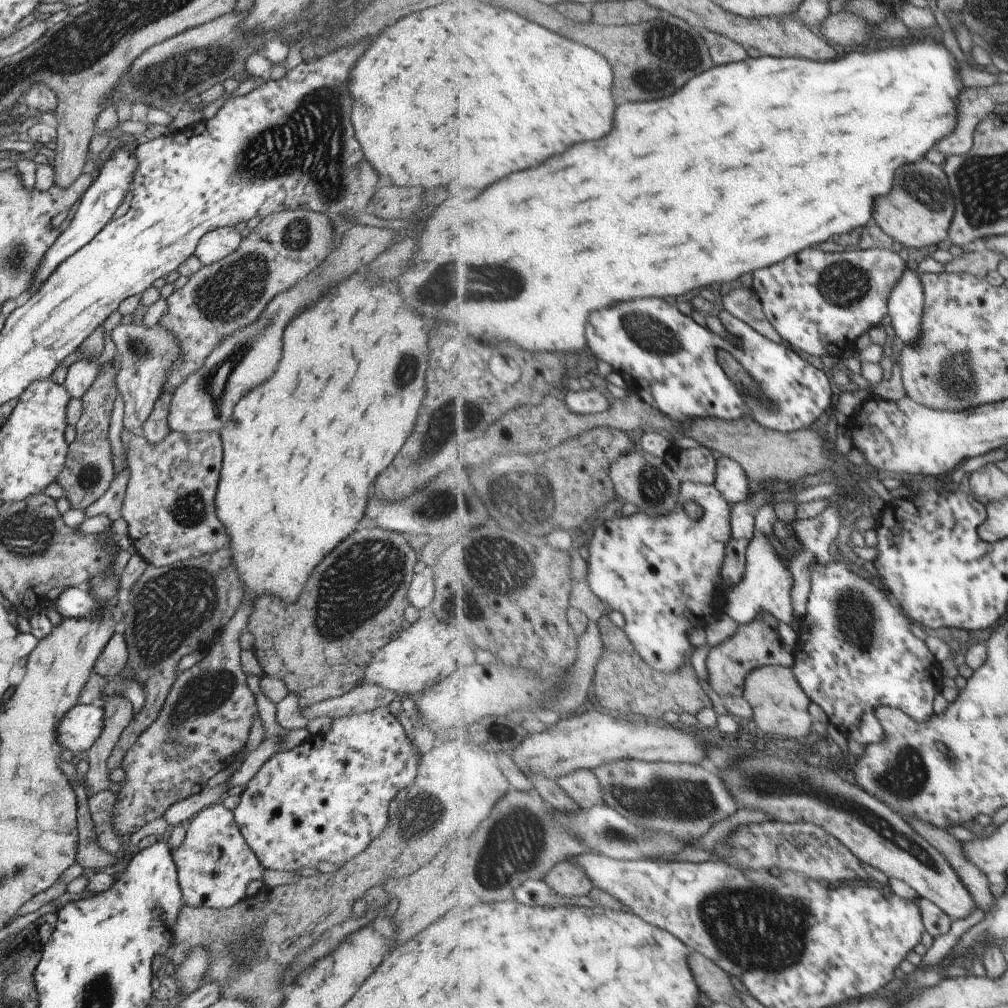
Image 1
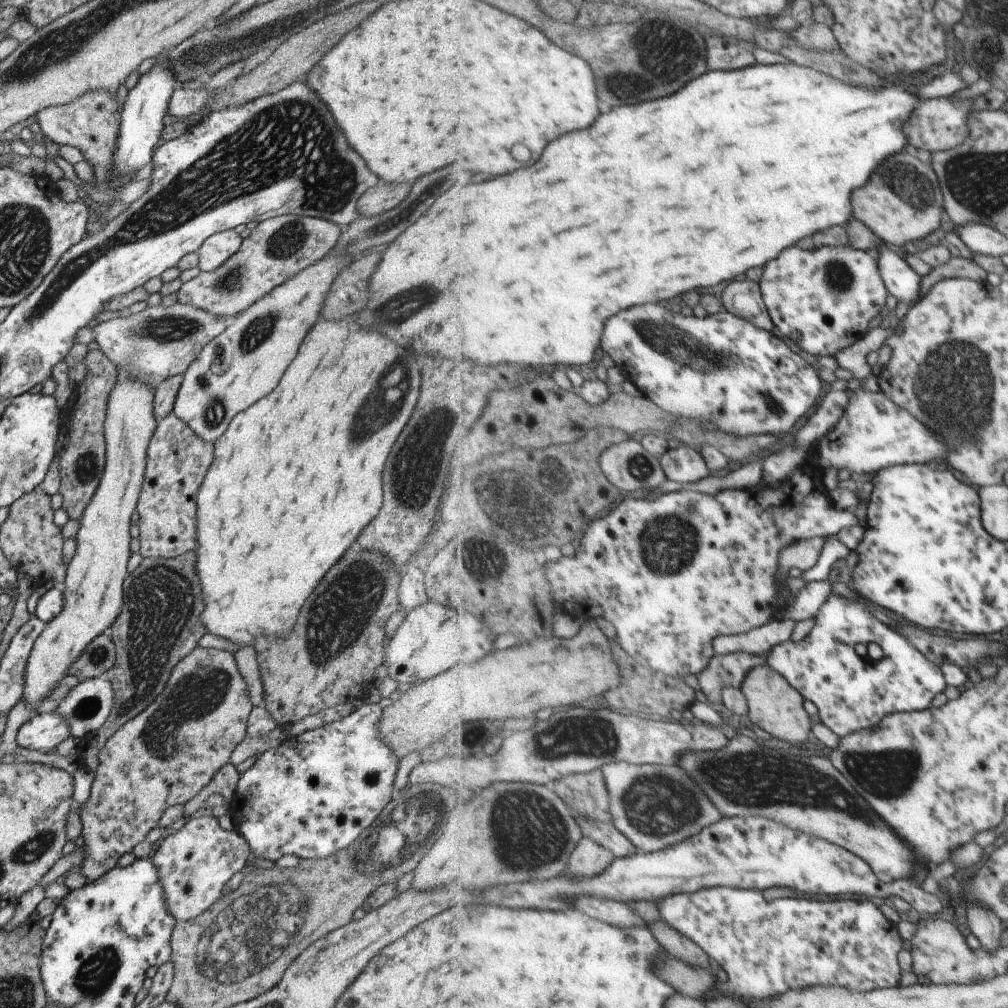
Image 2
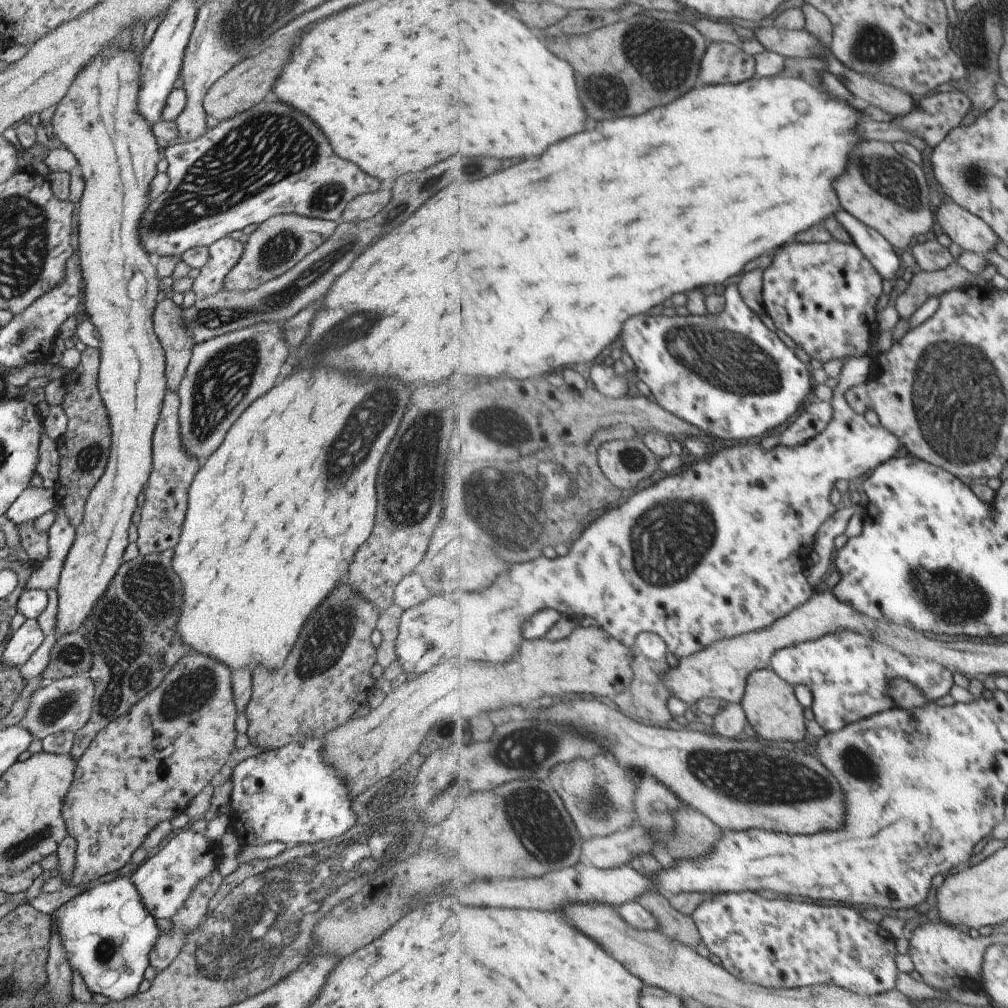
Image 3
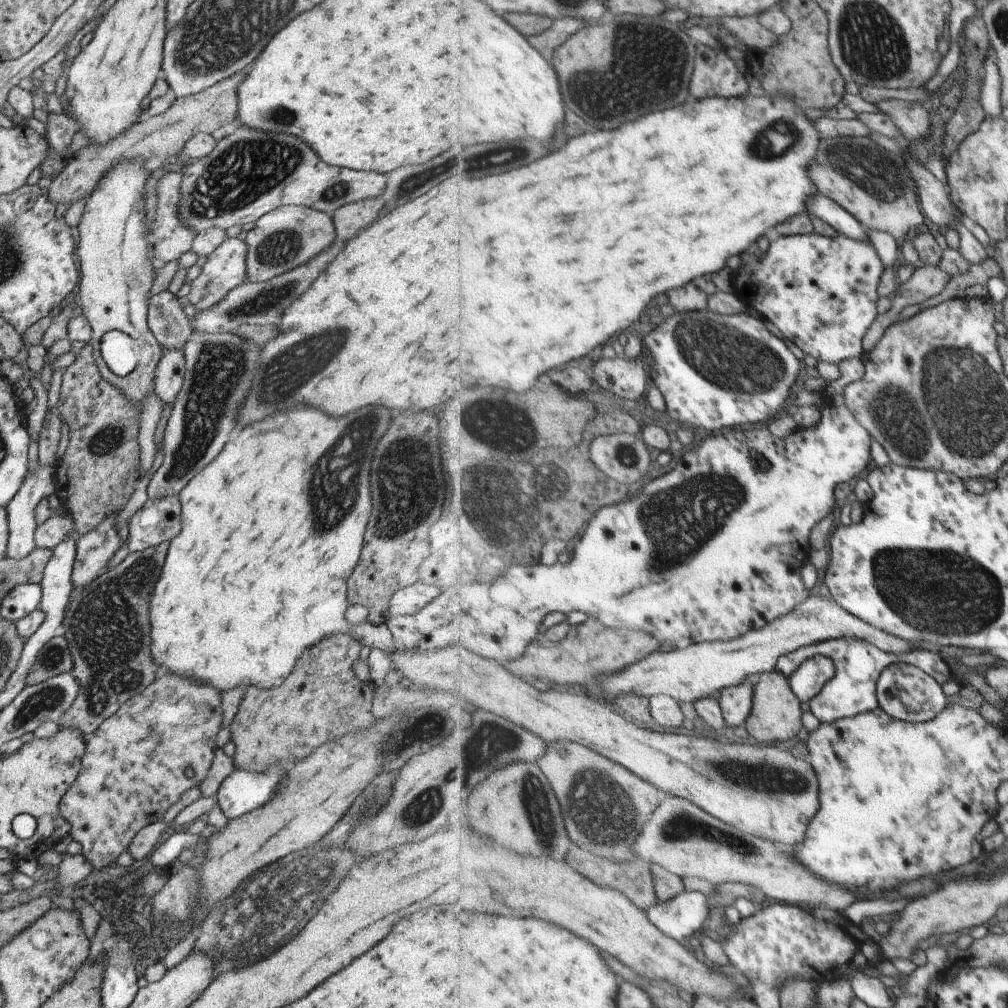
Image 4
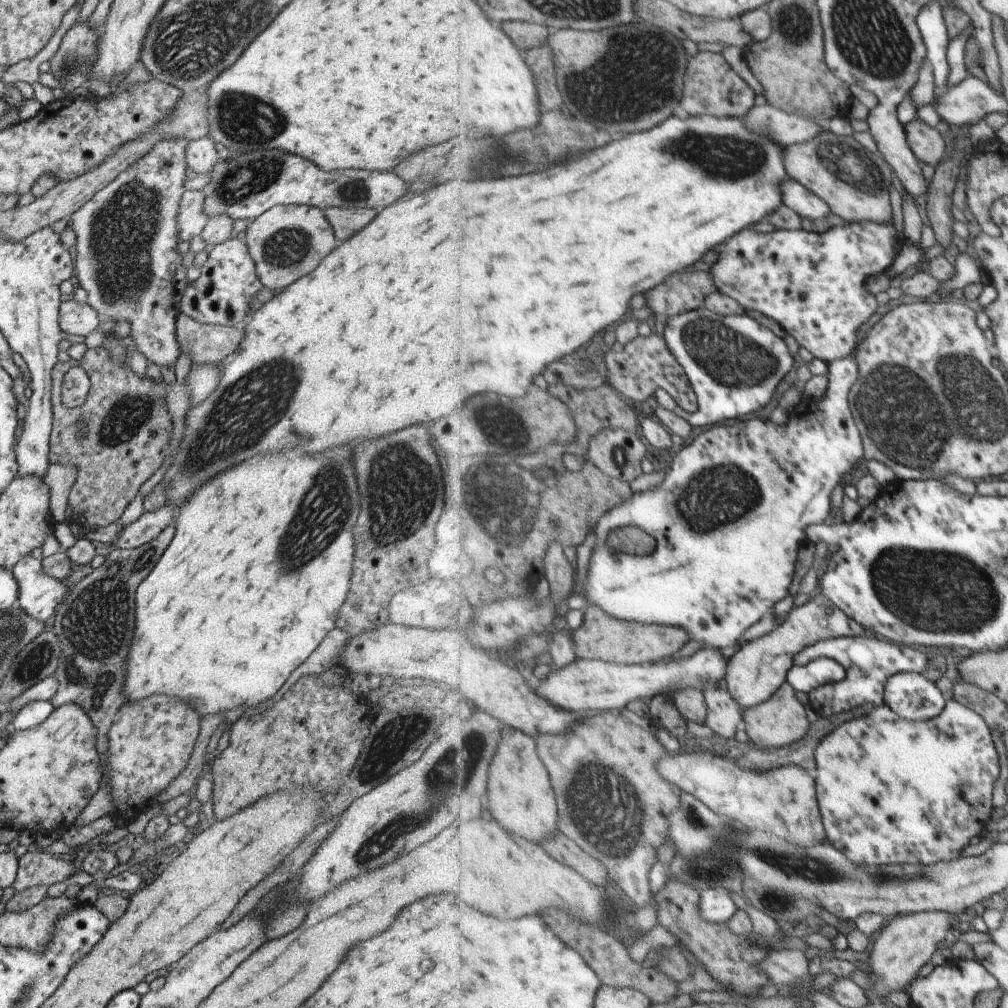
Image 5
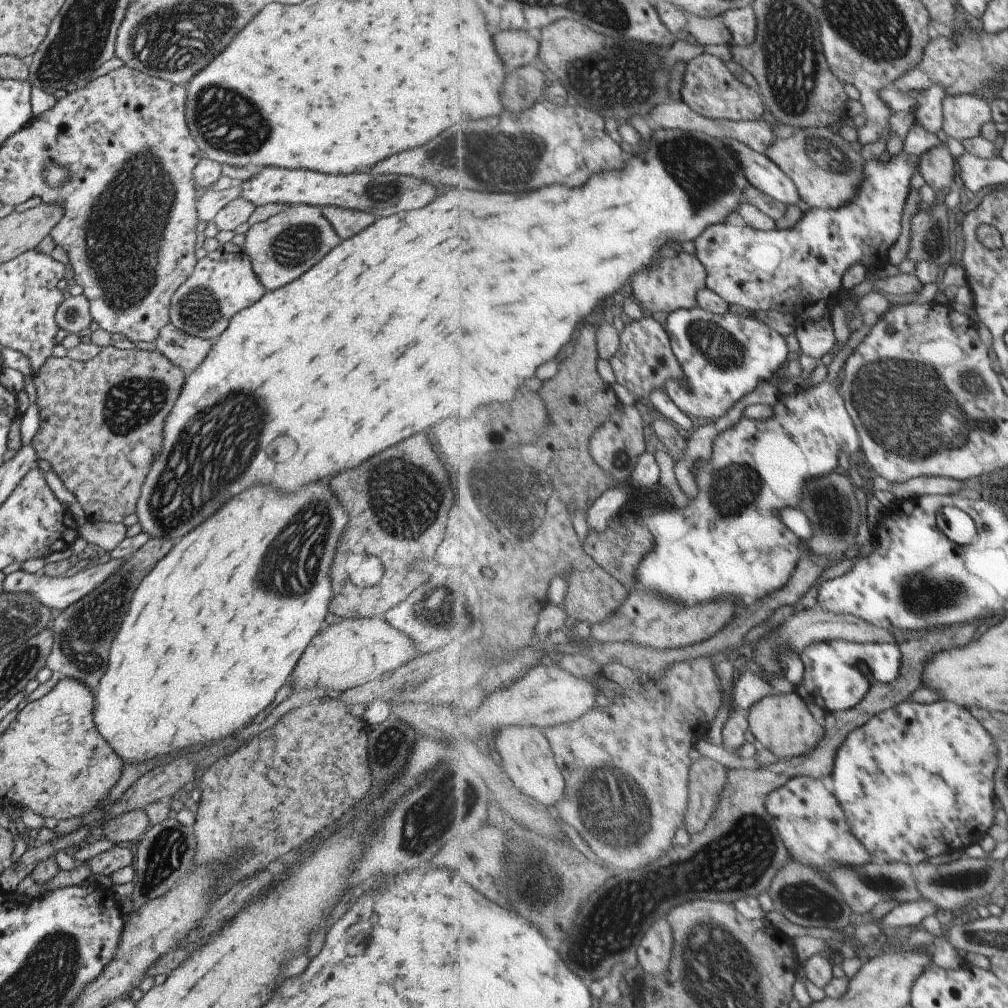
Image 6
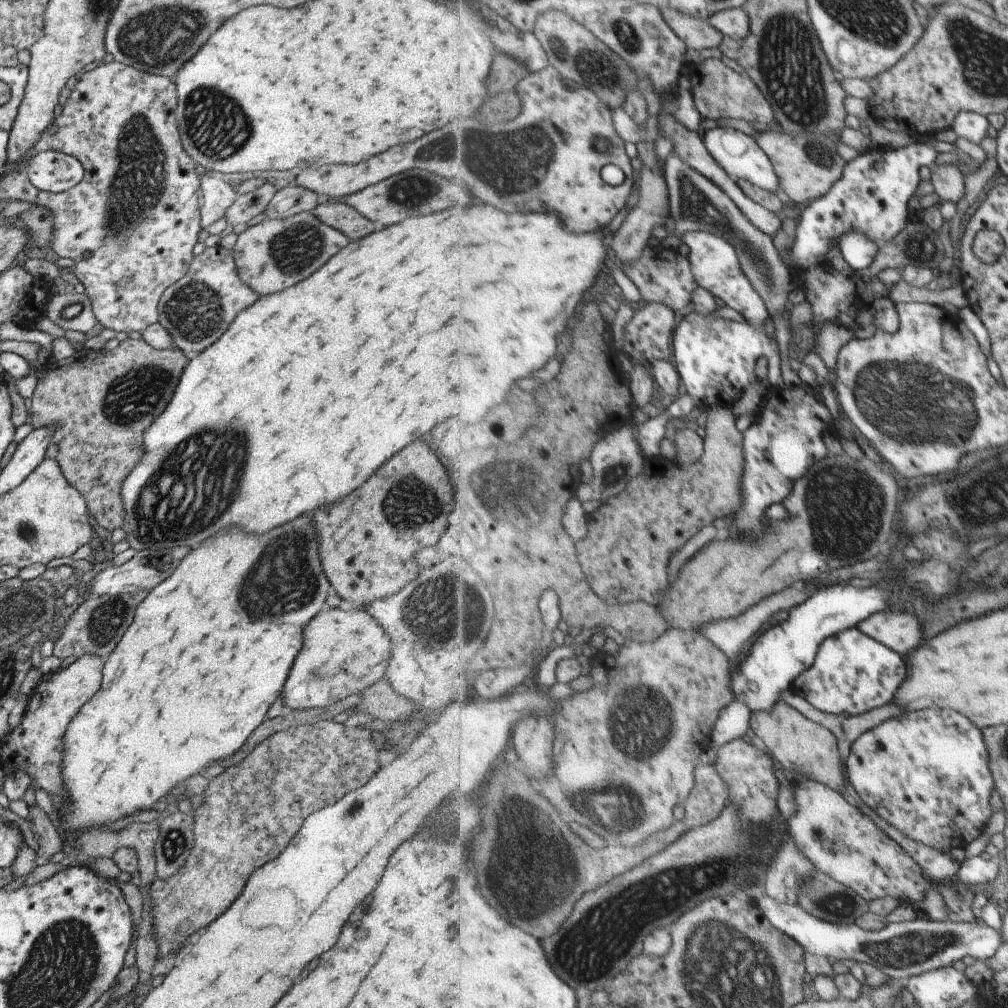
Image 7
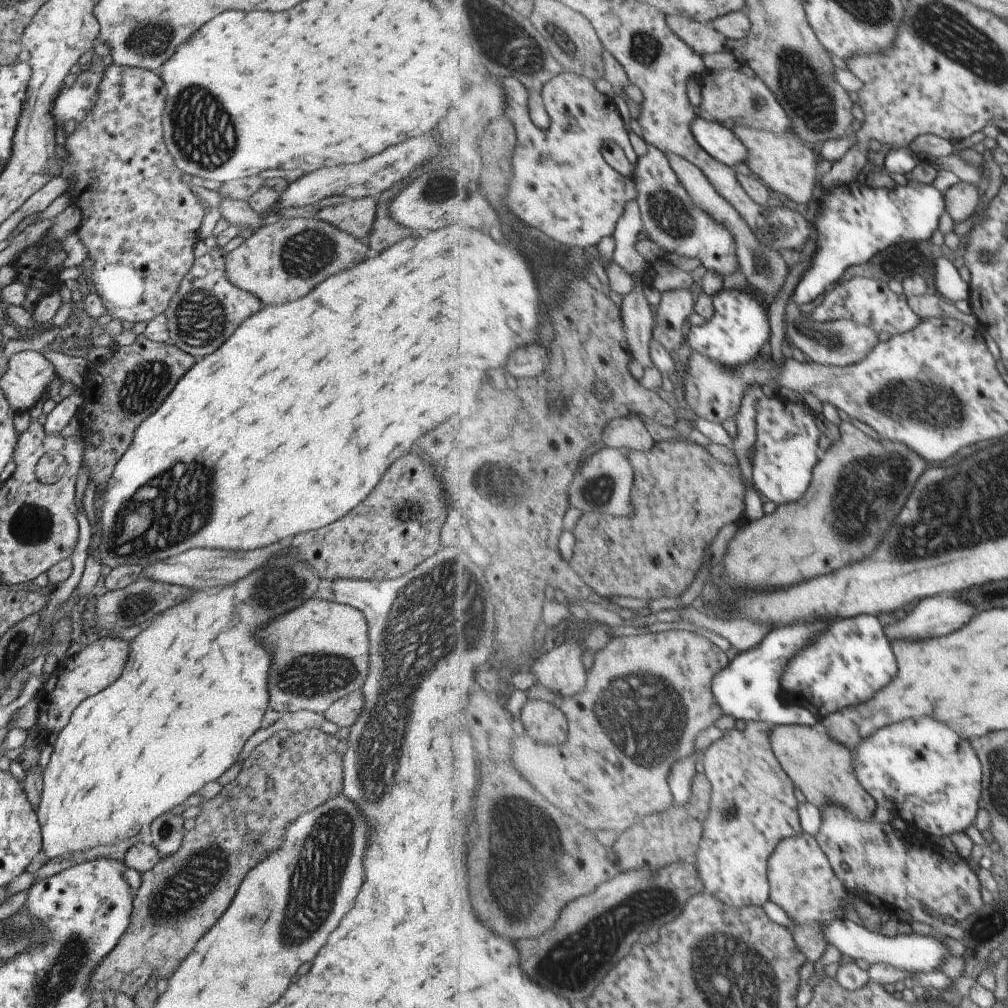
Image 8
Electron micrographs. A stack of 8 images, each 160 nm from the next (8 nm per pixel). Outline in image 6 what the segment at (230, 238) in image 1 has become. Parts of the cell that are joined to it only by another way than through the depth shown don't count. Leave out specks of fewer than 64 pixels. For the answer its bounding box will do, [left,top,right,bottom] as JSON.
[169,243,265,341]

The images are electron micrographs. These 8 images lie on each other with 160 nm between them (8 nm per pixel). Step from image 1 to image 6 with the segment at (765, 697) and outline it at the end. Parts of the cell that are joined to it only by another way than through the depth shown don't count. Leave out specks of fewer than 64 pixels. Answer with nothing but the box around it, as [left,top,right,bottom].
[748,690,827,760]

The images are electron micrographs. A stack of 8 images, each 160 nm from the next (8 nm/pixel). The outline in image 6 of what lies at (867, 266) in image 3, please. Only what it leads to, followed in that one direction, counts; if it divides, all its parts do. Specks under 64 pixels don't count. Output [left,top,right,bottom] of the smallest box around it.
[696,123,945,321]

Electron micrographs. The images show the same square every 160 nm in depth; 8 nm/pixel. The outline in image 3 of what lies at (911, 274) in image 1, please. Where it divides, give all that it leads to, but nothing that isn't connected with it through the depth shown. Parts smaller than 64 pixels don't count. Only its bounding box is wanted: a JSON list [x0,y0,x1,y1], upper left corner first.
[836,209,904,284]

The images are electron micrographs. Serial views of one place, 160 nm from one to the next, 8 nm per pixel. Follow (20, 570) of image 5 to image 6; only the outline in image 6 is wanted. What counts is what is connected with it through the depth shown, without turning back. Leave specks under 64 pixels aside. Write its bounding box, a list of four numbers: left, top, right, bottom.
[3,557,124,613]

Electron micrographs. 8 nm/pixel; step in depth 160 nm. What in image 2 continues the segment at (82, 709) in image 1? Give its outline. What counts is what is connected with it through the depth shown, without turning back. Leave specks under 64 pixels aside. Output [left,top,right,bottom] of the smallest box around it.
[15,713,69,750]

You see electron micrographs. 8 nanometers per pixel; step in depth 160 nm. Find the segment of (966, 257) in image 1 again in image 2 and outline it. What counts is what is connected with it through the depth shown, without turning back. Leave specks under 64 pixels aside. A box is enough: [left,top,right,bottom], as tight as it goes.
[923,257,988,296]

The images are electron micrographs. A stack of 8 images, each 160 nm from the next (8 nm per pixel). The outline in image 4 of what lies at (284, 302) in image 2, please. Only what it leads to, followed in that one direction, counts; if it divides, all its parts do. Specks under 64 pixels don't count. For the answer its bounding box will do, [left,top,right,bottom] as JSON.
[148,333,260,500]

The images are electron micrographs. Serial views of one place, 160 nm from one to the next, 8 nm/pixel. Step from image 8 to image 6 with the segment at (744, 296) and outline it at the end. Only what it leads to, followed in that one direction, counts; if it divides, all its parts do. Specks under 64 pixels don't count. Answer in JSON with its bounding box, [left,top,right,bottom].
[667,306,790,416]

